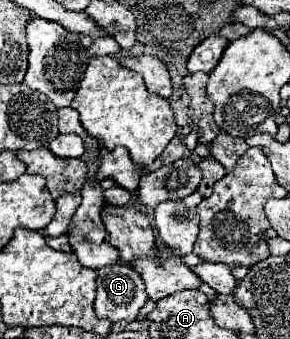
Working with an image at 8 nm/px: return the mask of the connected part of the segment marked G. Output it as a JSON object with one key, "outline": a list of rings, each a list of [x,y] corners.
{"outline":[[[127,264],[103,266],[97,270],[95,314],[111,322],[133,322],[145,306],[147,292],[139,274]]]}

